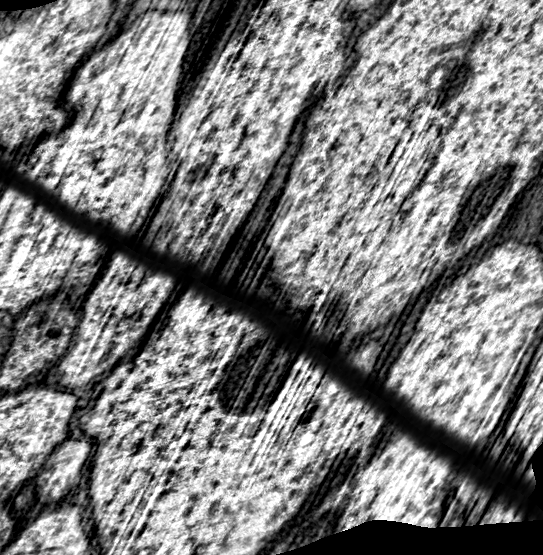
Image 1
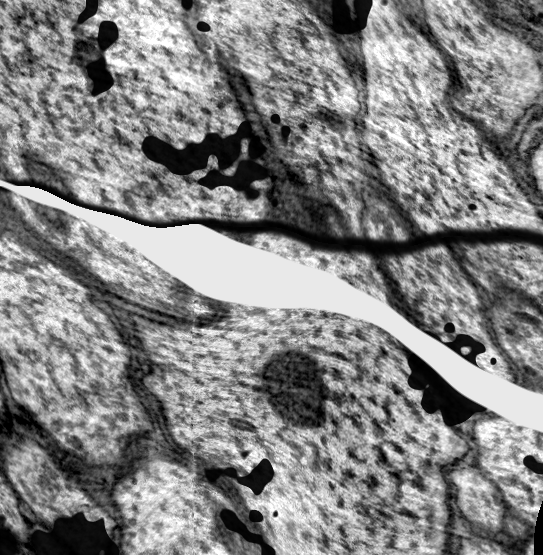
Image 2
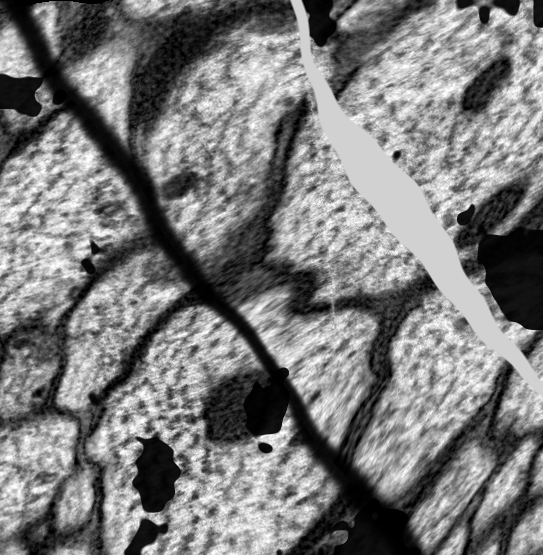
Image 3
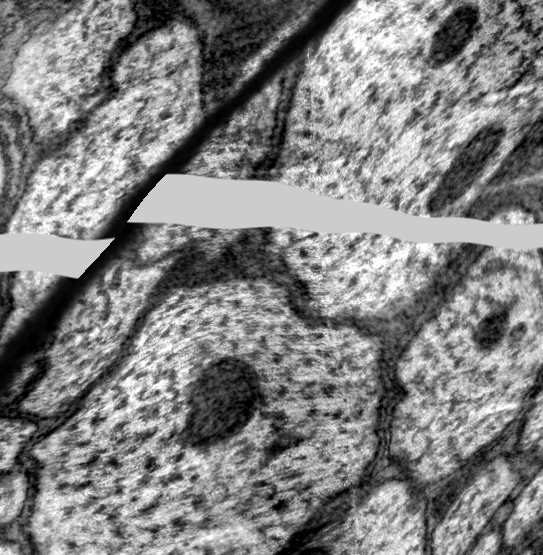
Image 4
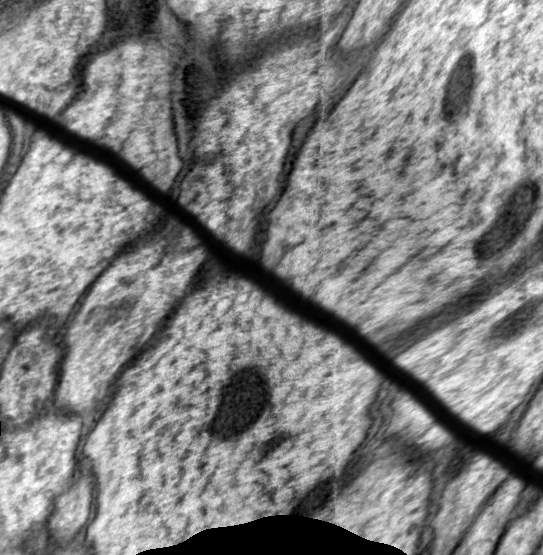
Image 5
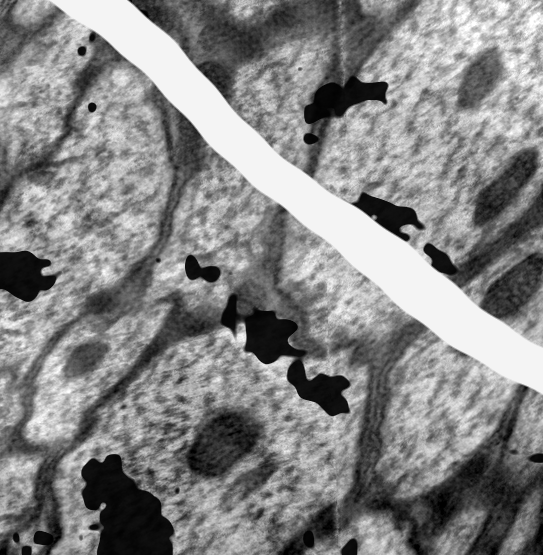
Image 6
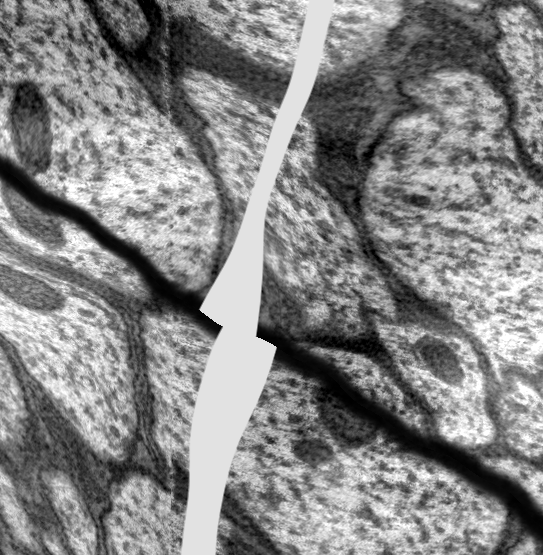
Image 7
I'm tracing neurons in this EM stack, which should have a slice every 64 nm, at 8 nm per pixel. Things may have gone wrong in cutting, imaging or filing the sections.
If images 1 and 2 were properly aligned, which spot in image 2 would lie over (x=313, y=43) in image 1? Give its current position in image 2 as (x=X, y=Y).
(x=231, y=6)

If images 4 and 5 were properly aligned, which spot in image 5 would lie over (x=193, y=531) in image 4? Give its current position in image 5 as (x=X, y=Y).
(x=213, y=515)

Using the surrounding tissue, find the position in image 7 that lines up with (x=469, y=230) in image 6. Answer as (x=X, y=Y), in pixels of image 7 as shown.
(x=70, y=245)

